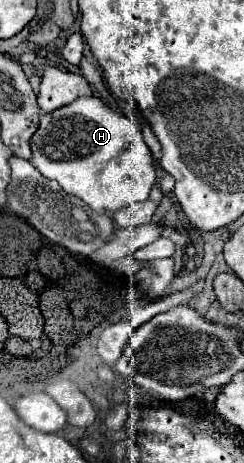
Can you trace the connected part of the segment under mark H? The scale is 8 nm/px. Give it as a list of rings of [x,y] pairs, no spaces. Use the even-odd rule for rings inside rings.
[[[79,97],[67,107],[61,107],[49,115],[41,115],[41,125],[31,139],[31,149],[31,163],[41,171],[41,175],[57,181],[65,193],[83,199],[97,213],[111,215],[125,205],[145,201],[149,197],[151,187],[155,185],[153,155],[143,141],[139,125],[123,113],[109,109],[97,97]]]

